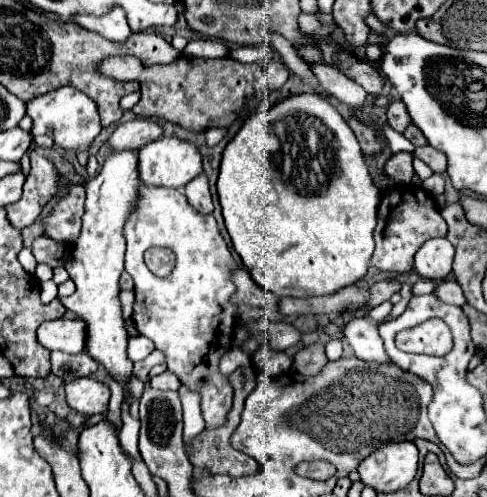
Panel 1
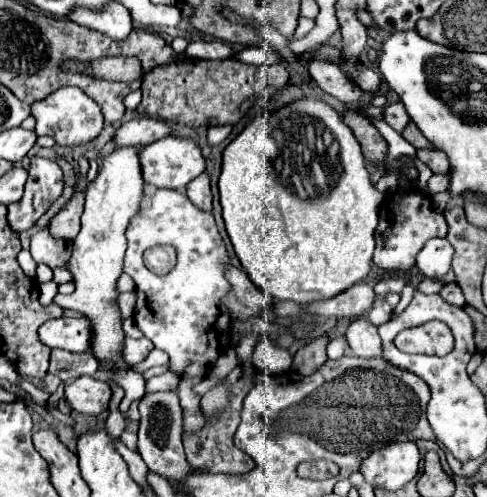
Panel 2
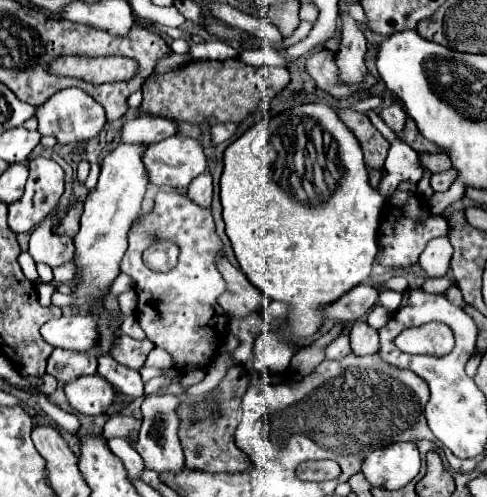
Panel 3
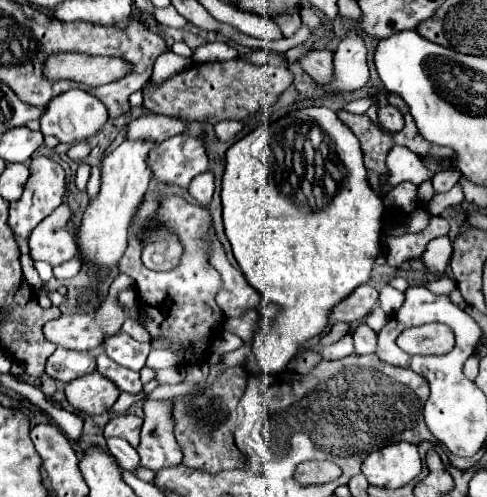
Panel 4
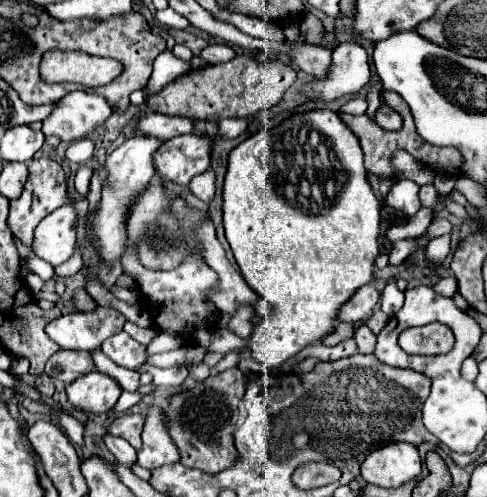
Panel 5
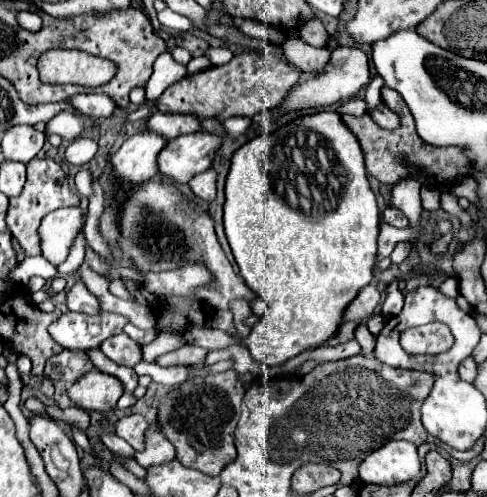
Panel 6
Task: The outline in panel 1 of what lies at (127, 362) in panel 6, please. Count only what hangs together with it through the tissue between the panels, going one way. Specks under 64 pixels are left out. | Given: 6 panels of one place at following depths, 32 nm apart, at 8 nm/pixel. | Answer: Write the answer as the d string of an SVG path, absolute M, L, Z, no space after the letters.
M136 336L136 338L128 340L128 358L132 362L144 360L152 350L154 350L154 344L144 336Z

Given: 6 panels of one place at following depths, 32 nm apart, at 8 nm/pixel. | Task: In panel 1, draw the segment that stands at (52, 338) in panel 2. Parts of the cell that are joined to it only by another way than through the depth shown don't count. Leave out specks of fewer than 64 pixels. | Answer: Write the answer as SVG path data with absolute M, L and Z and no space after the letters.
M58 318L52 322L44 322L38 328L38 342L50 352L60 350L66 354L78 354L84 350L84 322L82 320L66 320Z

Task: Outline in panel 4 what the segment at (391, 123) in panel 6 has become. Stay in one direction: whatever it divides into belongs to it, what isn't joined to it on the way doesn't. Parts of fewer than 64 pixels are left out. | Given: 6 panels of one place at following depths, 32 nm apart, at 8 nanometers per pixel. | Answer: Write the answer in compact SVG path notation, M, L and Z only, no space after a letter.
M382 106L378 108L378 118L380 122L390 130L390 132L398 132L404 126L404 116L396 106Z

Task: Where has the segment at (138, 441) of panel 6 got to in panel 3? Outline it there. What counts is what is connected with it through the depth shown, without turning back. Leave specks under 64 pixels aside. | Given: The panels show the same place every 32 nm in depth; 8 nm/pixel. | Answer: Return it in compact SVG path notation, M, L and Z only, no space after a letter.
M114 412L114 414L108 418L106 426L104 426L104 436L106 436L106 438L116 438L116 436L122 436L122 438L124 438L124 436L132 436L132 440L137 442L141 423L141 419Z

